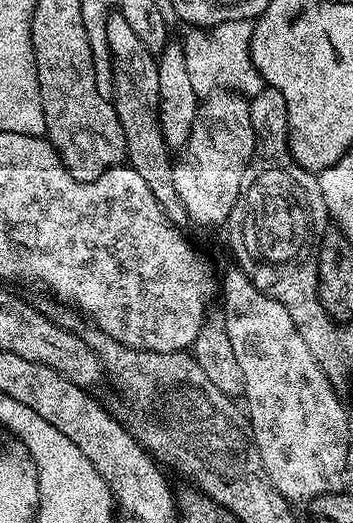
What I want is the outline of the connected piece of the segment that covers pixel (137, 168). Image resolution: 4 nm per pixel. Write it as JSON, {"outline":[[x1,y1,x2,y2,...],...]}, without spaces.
{"outline":[[126,78,116,81,113,103,116,108,116,116,123,127,128,165,146,181,147,188,151,188,151,193,155,196,155,200,159,202,159,208,163,208,167,220,178,228,184,227,187,222,187,215,181,197,175,192,171,152,162,136,160,123,156,118,154,109]]}

